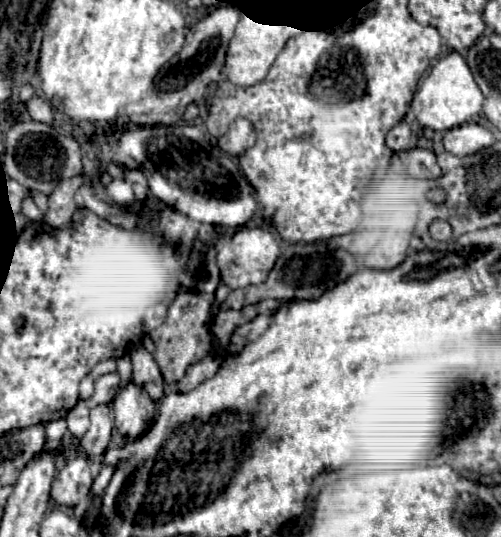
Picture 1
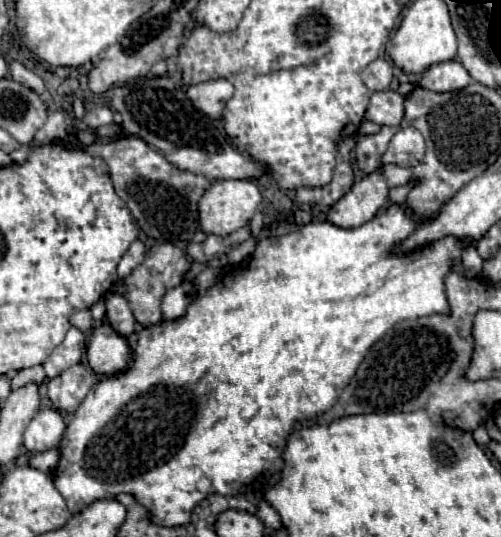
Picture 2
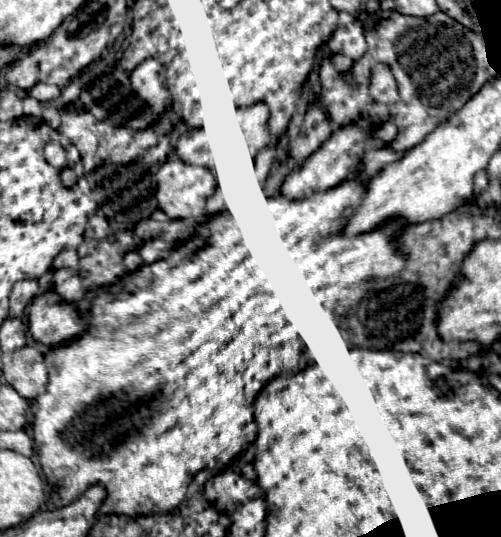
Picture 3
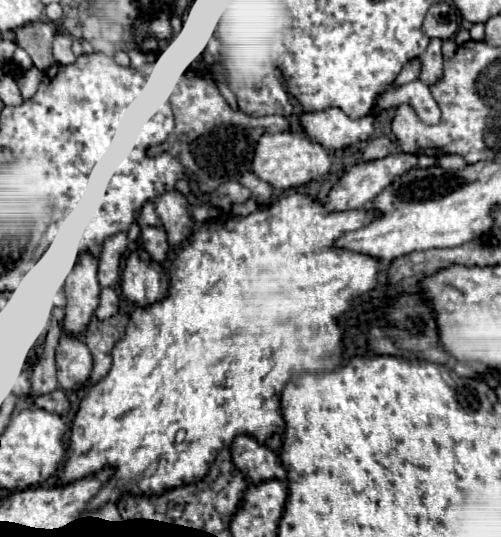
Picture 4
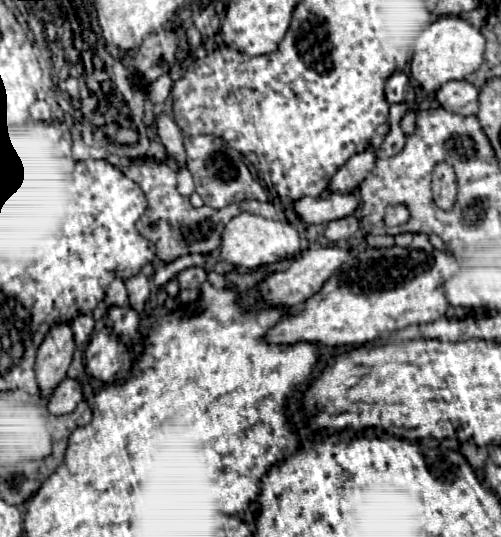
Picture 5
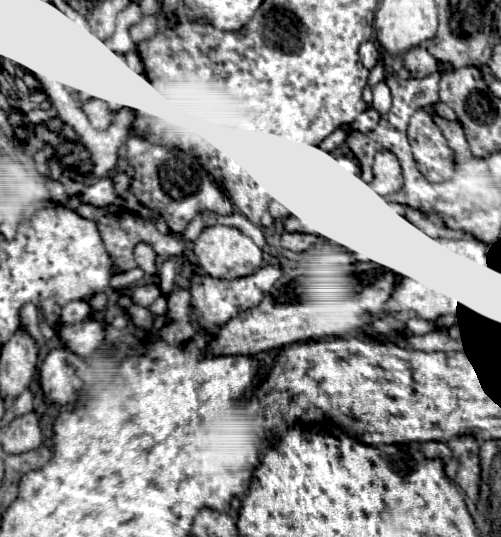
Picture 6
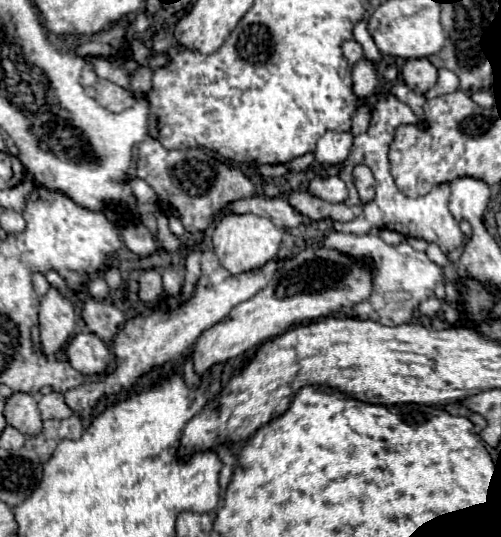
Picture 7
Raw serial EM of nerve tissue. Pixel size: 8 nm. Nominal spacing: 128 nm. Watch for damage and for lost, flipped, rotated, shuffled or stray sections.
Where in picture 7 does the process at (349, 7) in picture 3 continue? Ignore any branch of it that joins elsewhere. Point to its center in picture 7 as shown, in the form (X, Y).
(352, 51)

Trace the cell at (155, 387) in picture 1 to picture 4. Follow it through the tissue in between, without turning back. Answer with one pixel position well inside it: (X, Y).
(154, 240)

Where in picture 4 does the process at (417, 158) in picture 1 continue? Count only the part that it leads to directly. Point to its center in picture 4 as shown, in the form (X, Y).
(431, 72)

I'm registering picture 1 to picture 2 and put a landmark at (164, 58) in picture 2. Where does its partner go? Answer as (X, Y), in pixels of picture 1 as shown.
(190, 109)

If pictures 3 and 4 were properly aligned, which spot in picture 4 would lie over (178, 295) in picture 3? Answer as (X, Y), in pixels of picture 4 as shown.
(235, 265)

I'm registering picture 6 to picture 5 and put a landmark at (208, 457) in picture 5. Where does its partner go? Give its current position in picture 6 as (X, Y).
(195, 459)

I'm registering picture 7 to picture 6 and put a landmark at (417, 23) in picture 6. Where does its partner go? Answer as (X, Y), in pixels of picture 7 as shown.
(419, 41)

